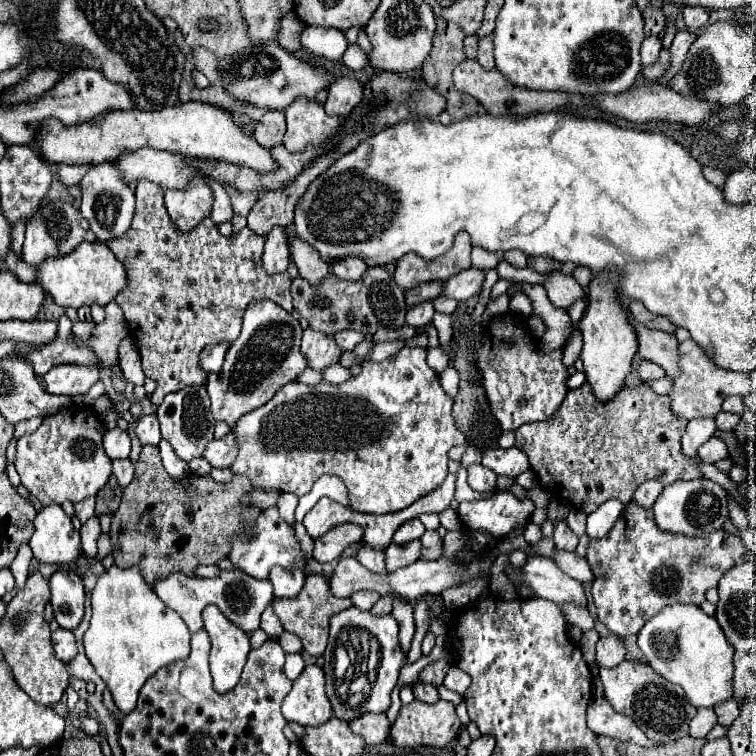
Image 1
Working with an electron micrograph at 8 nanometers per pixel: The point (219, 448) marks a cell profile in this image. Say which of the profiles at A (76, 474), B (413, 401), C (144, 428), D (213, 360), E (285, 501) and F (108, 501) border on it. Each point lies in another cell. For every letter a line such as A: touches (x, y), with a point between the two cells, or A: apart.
A: apart
B: touches (236, 447)
C: apart
D: apart
E: apart
F: apart

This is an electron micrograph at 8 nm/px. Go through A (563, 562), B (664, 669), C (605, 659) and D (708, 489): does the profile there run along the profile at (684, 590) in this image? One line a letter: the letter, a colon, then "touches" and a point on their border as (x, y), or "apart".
A: touches (591, 568)
B: touches (662, 608)
C: touches (616, 636)
D: touches (679, 534)

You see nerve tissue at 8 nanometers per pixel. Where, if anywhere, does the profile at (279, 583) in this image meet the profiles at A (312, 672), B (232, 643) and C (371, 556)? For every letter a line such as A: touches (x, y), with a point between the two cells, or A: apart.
A: apart
B: apart
C: apart

